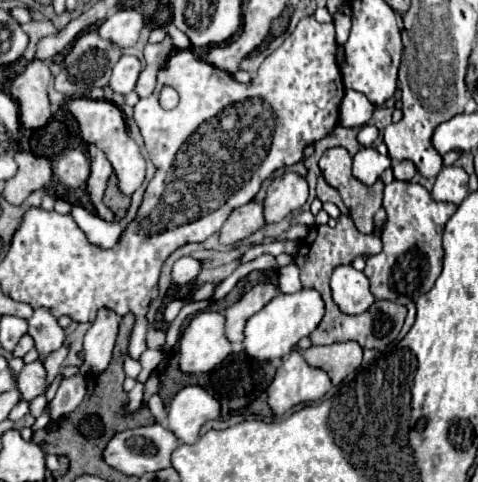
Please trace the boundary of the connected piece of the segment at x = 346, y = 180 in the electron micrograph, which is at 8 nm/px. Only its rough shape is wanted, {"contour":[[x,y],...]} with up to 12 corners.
{"contour":[[344,147],[320,159],[358,231],[374,233],[384,183],[362,185]]}

